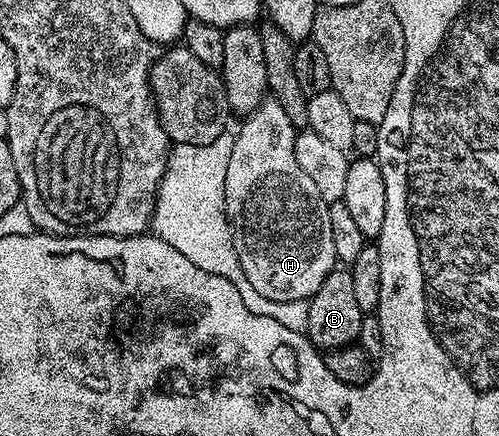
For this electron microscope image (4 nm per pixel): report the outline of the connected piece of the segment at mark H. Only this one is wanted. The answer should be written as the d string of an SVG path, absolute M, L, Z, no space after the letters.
M273 96L267 97L265 102L261 102L254 111L245 115L241 122L242 127L236 130L234 134L232 156L228 156L228 176L224 176L226 219L230 222L232 244L236 256L240 260L240 268L244 272L244 276L248 276L248 284L252 284L252 288L256 288L256 292L260 292L260 296L268 296L268 300L273 302L305 302L318 293L320 284L324 284L324 280L328 280L328 276L336 269L336 263L338 262L336 248L332 241L332 220L328 220L330 207L320 196L320 191L312 181L312 176L308 176L308 172L304 172L304 168L300 168L294 151L296 127L292 124L292 120L288 120L284 108L280 108L280 104Z

